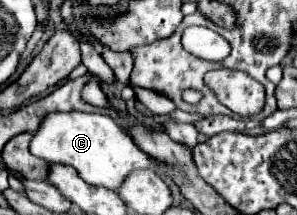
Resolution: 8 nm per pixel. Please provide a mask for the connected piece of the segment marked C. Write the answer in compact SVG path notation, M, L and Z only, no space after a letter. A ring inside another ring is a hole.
M52 112L48 114L38 130L32 134L30 152L46 162L60 162L74 166L84 182L92 186L104 186L118 190L126 174L138 168L150 168L164 172L164 166L144 154L134 140L106 114L88 114L88 112Z

